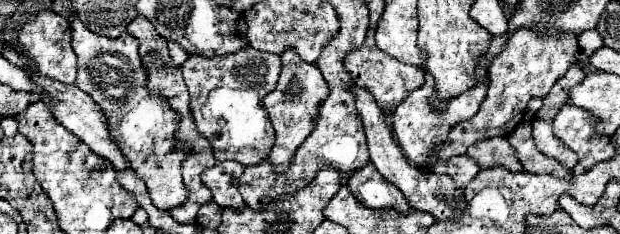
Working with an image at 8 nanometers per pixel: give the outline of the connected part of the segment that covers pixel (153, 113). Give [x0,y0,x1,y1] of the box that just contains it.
[70,17,192,211]

